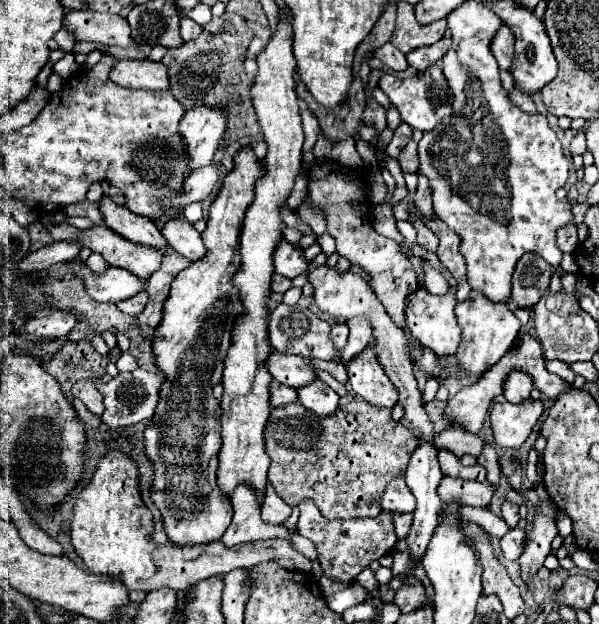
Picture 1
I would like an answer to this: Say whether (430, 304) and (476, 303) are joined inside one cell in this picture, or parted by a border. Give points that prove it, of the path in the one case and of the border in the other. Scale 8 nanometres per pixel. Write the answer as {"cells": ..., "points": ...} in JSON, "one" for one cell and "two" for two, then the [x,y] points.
{"cells":"two","points":[[456,355],[457,348],[459,348],[461,343],[461,327],[457,324],[454,313],[458,302]]}

